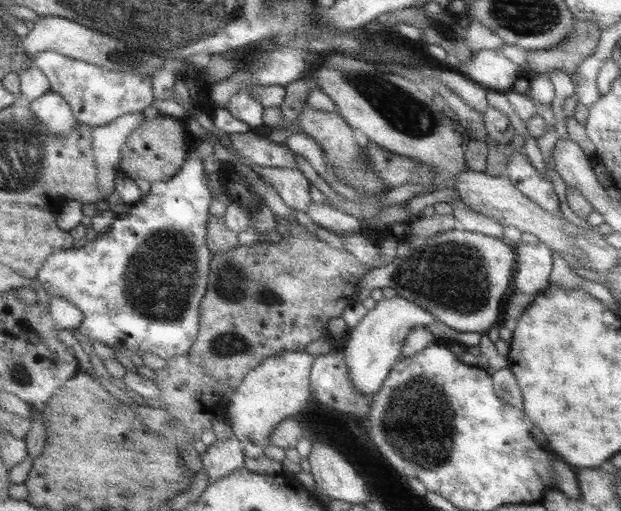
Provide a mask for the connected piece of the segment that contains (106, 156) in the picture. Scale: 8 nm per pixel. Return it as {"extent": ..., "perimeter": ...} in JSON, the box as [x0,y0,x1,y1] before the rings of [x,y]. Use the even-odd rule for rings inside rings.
{"extent":[94,112,146,201],"perimeter":[[[145,112],[129,113],[120,117],[116,122],[94,128],[95,150],[105,201],[117,190],[117,179],[120,176],[123,151],[129,142],[128,138],[144,124],[146,119]]]}

